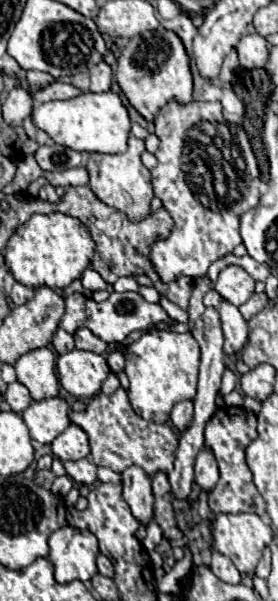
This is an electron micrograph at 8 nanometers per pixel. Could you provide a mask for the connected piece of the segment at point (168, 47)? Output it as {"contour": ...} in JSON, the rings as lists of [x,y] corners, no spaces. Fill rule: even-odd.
{"contour":[[[168,29],[146,31],[142,35],[132,37],[126,43],[126,47],[122,49],[122,55],[118,59],[116,79],[118,79],[118,85],[122,87],[122,91],[126,93],[128,101],[148,121],[154,121],[156,111],[164,103],[168,103],[168,99],[172,99],[172,97],[180,99],[180,103],[192,101],[190,59],[186,55],[186,49],[184,49],[180,37]]]}

